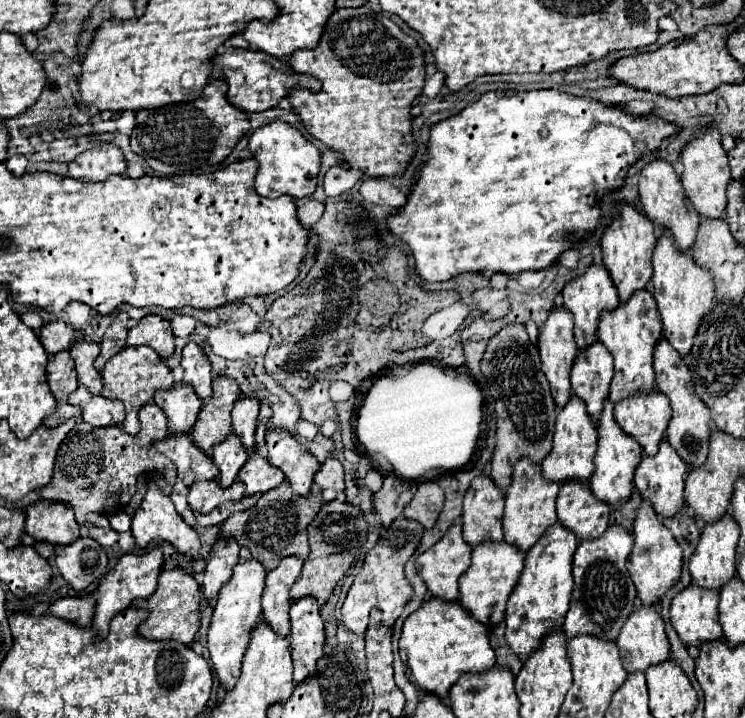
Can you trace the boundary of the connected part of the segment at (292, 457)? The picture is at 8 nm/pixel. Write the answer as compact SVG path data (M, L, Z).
M270 431L266 435L266 459L282 469L286 479L290 481L292 491L298 495L308 495L312 477L318 471L318 461L314 455L310 455L288 431Z

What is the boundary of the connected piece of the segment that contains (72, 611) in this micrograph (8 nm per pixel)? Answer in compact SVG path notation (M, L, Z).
M78 597L58 599L48 607L48 615L60 617L78 627L90 627L90 621L94 615L94 599L90 599L90 601L78 599Z

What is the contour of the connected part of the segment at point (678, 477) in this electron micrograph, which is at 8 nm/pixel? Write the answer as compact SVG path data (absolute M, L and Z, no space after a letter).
M666 439L660 441L656 455L652 457L642 455L634 471L634 485L640 491L640 495L652 503L658 515L668 515L668 517L676 515L676 511L680 511L680 507L684 505L684 479L686 479L686 463L680 459L676 449Z

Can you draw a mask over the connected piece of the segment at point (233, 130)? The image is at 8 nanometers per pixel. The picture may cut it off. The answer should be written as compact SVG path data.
M212 79L204 87L202 95L194 103L182 105L180 111L138 111L136 127L130 135L132 151L140 155L158 175L208 173L210 167L230 155L234 145L250 127L246 113L226 101L226 89L226 81Z

